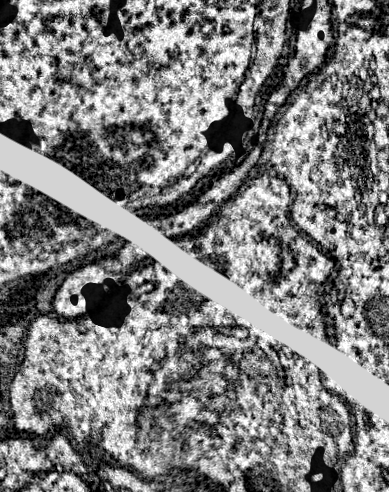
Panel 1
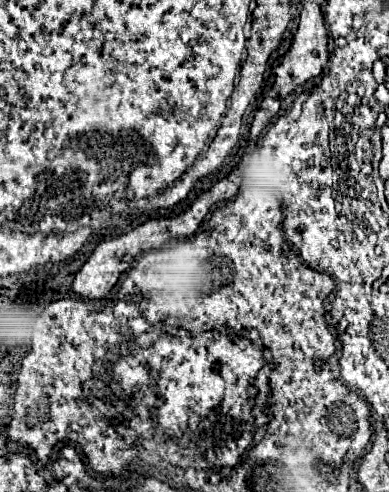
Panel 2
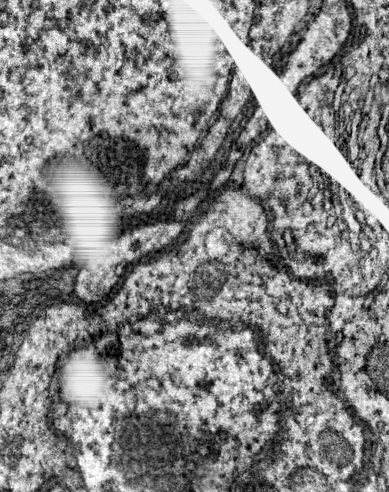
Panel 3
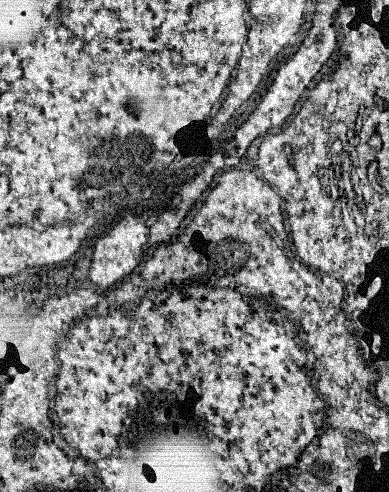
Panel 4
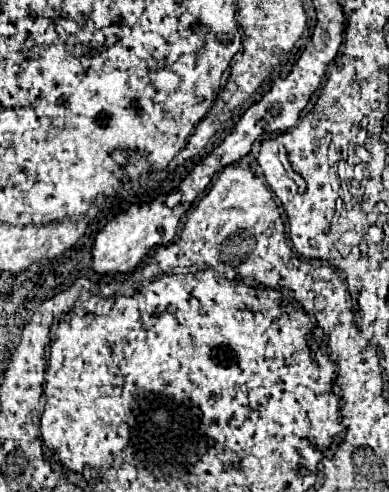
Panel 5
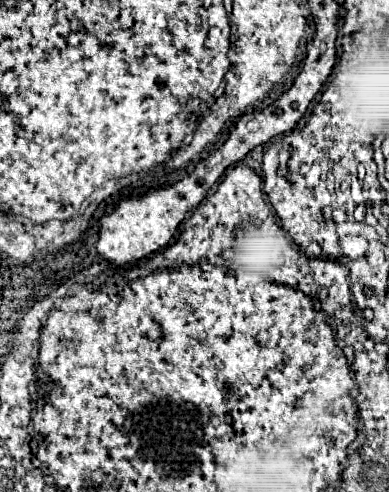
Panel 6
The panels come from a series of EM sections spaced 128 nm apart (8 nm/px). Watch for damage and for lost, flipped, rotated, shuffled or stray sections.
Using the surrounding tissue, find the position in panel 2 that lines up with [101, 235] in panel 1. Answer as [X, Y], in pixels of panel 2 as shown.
[108, 224]

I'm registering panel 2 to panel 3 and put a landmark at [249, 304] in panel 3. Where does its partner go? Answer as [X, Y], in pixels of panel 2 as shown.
[260, 293]

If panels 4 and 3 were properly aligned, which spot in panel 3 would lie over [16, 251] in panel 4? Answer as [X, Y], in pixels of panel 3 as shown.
[9, 259]

